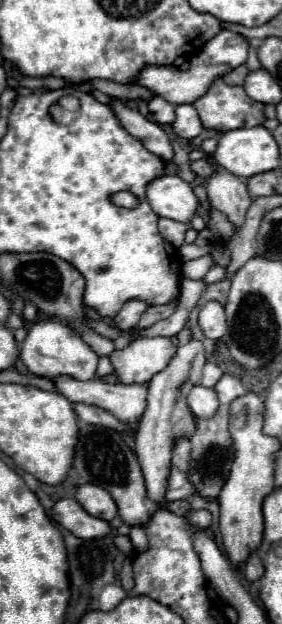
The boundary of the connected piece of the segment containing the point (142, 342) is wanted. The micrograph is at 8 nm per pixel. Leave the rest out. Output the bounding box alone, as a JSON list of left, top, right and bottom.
[110,336,176,384]

